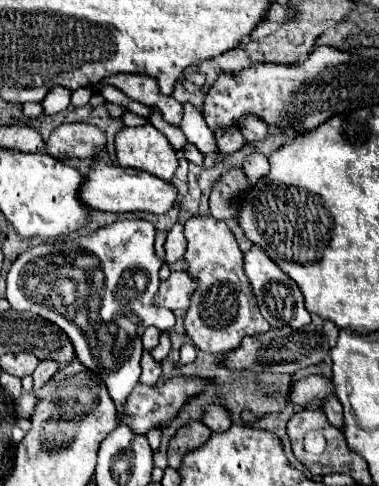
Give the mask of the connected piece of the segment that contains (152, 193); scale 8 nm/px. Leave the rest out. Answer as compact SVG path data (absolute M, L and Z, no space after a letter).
M94 162L90 174L86 176L84 184L84 204L92 210L106 210L106 212L150 212L150 214L166 214L170 212L178 202L178 190L148 172L134 170L134 168L122 168L122 166L110 166L104 162Z

